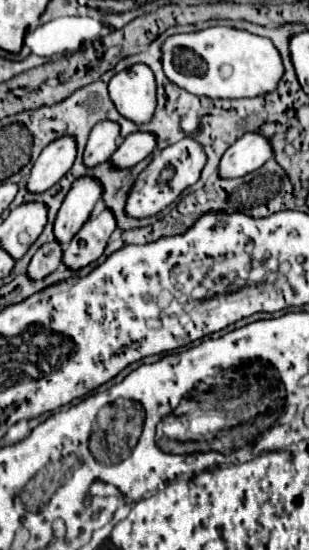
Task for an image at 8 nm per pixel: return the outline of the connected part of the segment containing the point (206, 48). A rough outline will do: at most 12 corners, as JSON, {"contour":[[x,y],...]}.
{"contour":[[233,27],[163,43],[171,83],[211,99],[259,97],[277,47]]}

